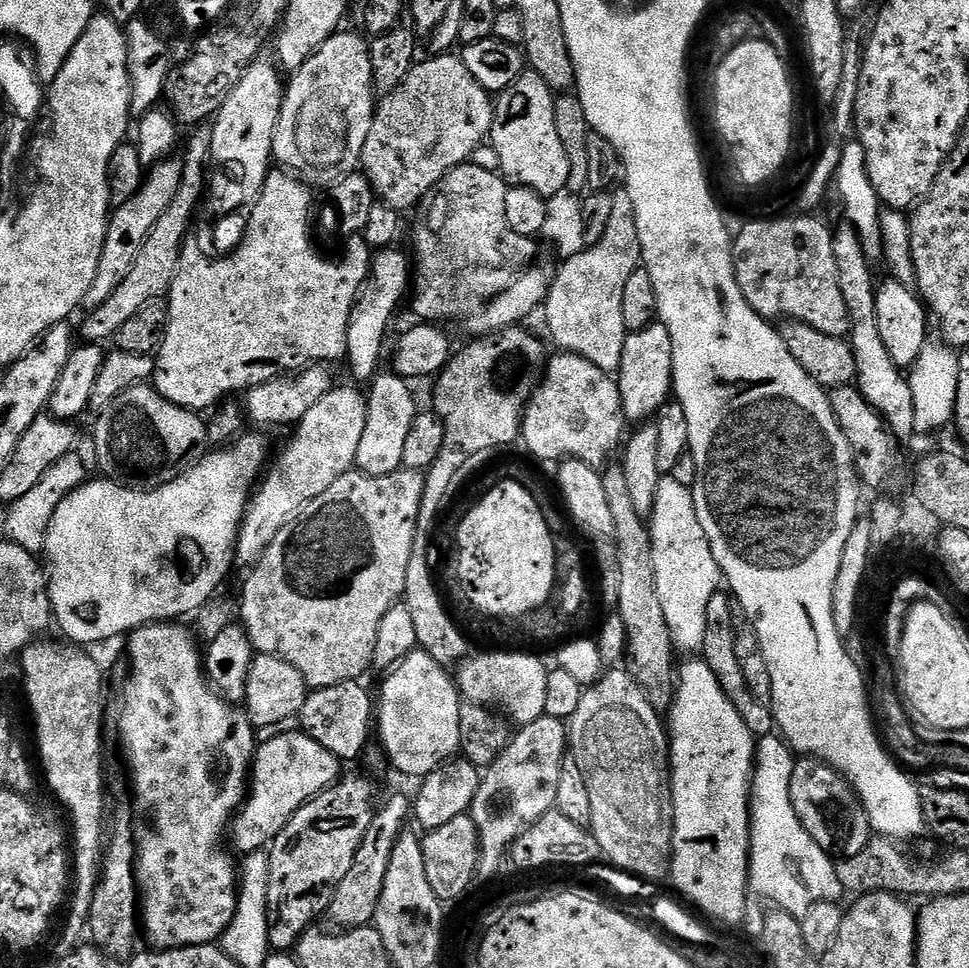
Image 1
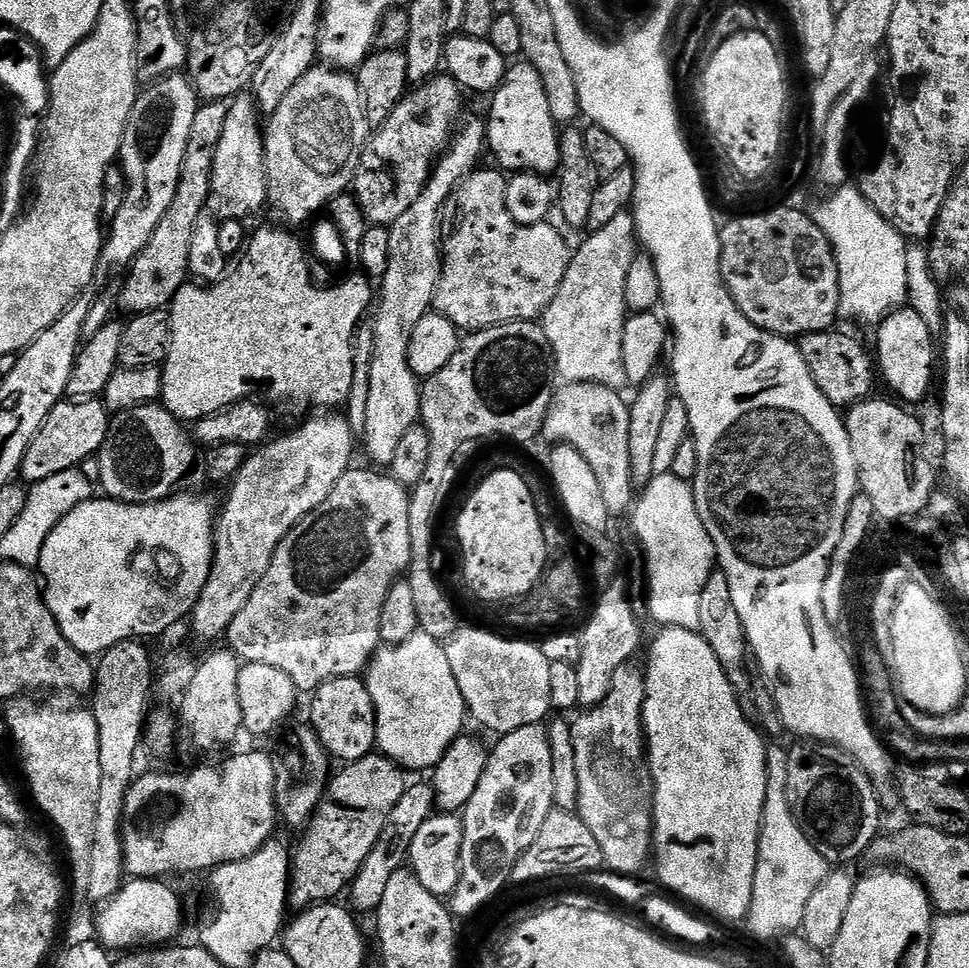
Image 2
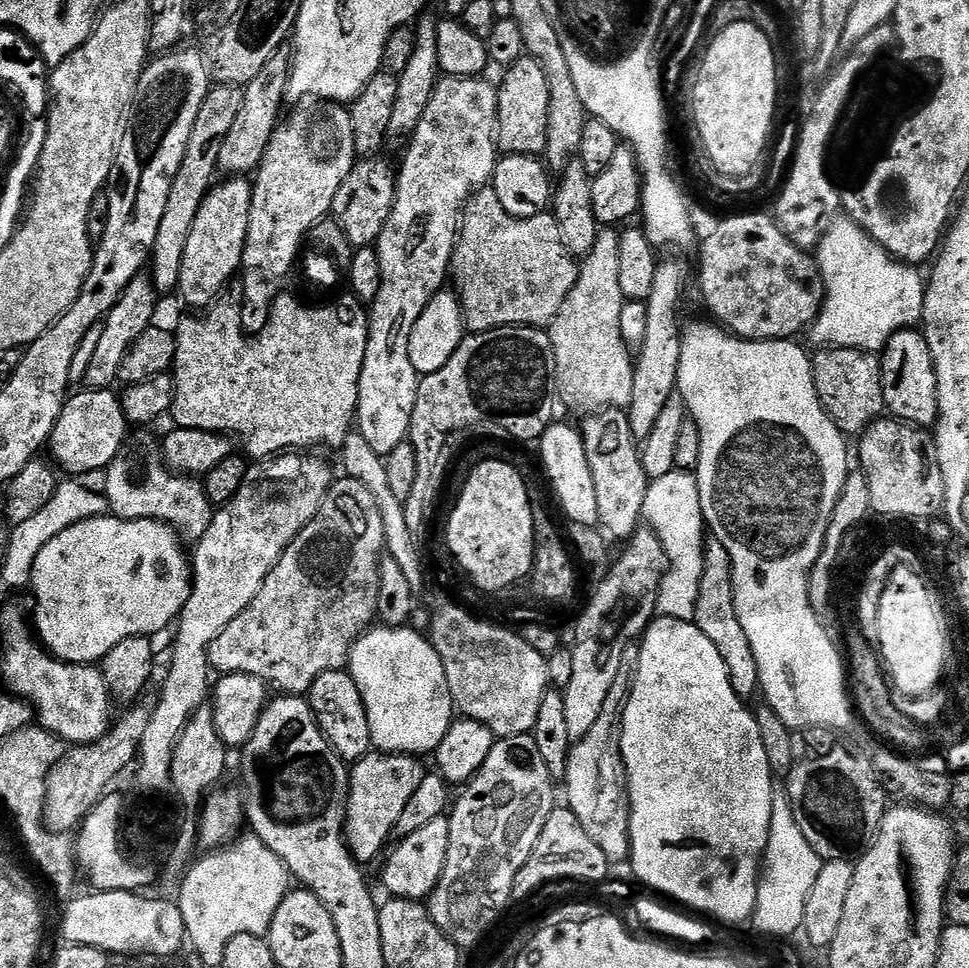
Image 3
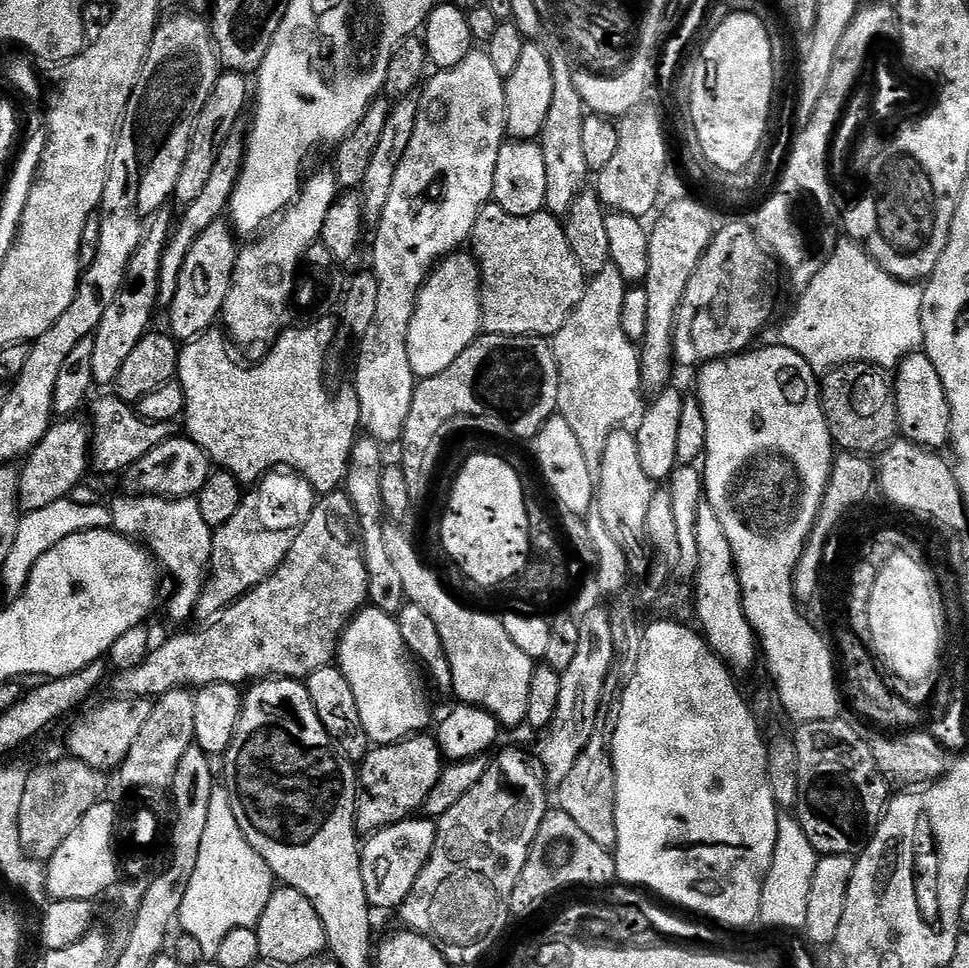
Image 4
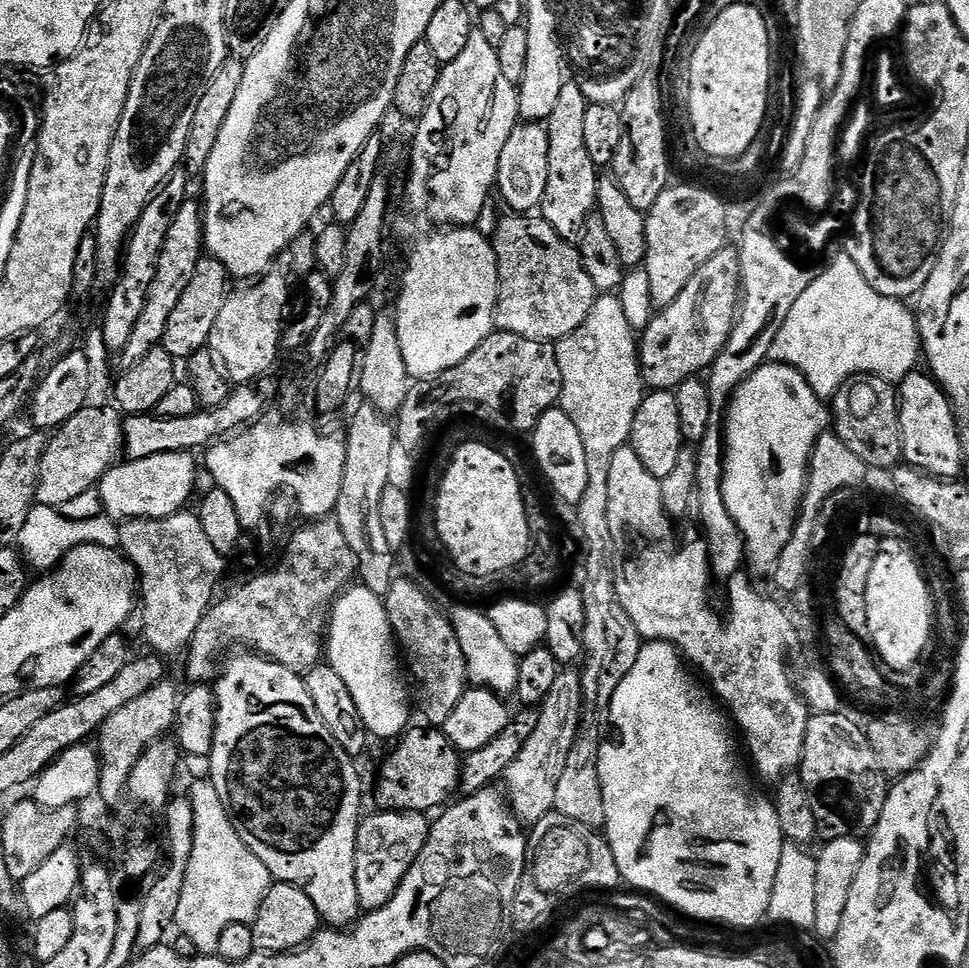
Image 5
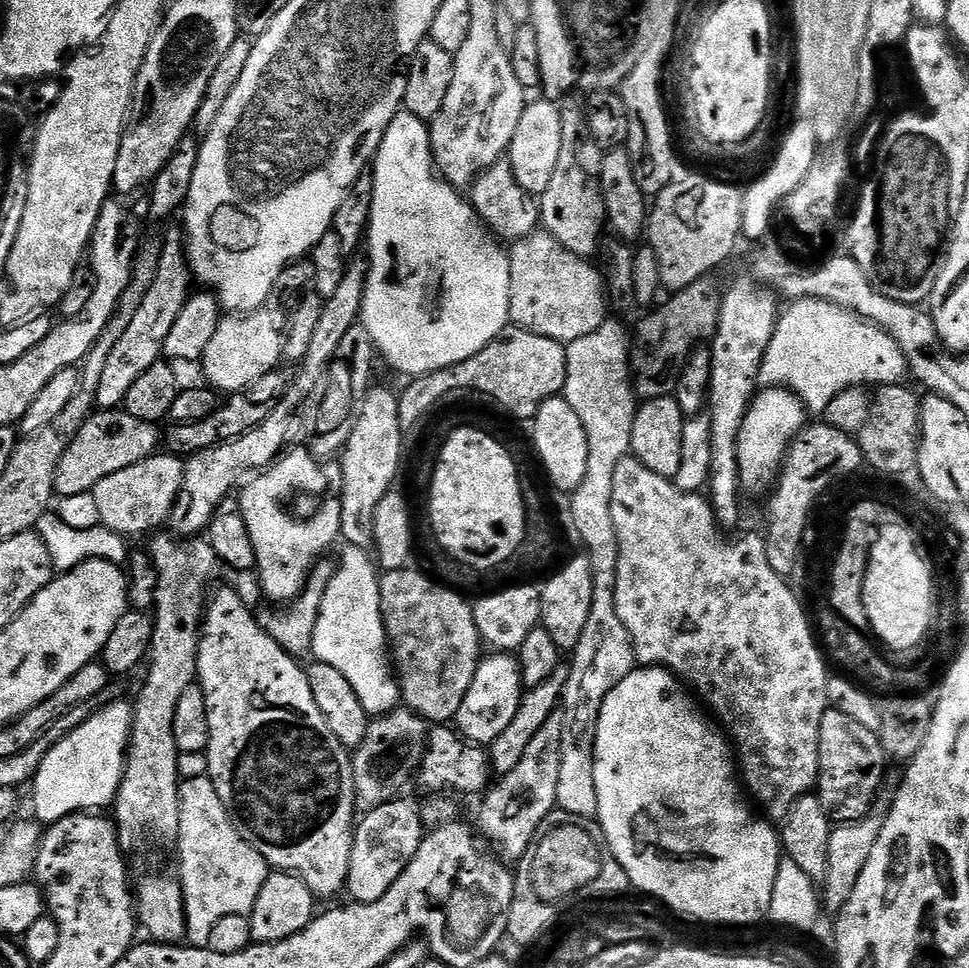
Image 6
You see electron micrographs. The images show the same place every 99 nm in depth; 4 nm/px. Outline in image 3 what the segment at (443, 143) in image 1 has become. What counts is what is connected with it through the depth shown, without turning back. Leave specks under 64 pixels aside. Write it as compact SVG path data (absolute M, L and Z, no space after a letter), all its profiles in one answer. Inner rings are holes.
M360 158L356 165L346 174L342 186L338 186L338 194L334 194L334 202L330 213L331 219L340 225L341 230L350 238L353 249L371 248L386 226L386 218L390 218L390 210L396 197L395 167L388 165L384 158Z

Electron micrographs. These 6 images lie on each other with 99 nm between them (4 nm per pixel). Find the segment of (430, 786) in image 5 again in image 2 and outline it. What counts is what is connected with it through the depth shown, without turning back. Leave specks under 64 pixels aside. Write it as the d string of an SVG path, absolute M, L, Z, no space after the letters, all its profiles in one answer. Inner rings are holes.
M383 754L363 756L360 760L345 763L340 773L329 779L320 805L303 825L299 833L300 841L290 852L290 904L296 910L312 907L313 904L323 904L337 899L340 891L347 889L362 862L366 862L366 854L374 850L374 842L378 842L378 834L382 834L382 826L386 826L386 818L390 818L390 810L398 806L398 798L402 798L406 787L405 769L388 759Z

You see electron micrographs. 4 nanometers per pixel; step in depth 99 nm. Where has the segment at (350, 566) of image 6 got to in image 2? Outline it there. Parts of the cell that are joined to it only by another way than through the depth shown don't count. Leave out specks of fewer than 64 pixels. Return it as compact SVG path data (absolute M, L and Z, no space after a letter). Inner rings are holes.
M418 630L406 638L406 642L381 647L366 669L366 683L376 711L376 743L379 751L405 770L435 769L449 746L465 731L464 718L466 720L464 700L451 674L445 645Z

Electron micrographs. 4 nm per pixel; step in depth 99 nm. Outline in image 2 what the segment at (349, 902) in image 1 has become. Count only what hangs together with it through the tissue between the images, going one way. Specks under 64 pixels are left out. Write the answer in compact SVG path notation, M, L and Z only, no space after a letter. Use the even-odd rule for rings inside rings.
M409 783L405 787L402 798L398 798L398 806L390 810L390 818L386 818L386 826L382 826L382 834L378 834L378 842L374 842L374 850L366 854L366 862L362 862L358 874L351 882L350 893L352 892L353 904L351 907L357 913L368 911L371 913L380 907L382 894L386 894L386 885L390 883L390 877L405 867L408 847L410 842L414 842L414 834L418 834L418 826L422 826L422 822L431 818L435 808L436 795L431 783Z

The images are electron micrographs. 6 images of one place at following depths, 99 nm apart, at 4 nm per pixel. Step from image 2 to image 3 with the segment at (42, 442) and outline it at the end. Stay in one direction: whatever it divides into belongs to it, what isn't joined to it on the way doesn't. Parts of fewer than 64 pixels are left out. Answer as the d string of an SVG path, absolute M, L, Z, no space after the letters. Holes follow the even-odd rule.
M112 388L83 391L73 391L65 399L58 422L54 422L52 437L46 445L47 451L52 451L51 463L72 478L88 478L84 476L91 472L103 473L110 462L114 462L118 450L122 450L130 435L130 425L124 417L119 395Z

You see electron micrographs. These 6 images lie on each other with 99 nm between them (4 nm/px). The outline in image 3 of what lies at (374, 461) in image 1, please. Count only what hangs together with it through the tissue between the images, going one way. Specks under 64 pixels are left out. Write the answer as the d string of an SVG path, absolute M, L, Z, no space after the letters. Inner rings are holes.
M444 76L437 84L430 98L430 106L426 106L426 114L422 114L422 122L418 122L410 137L412 145L404 156L404 162L398 166L394 206L374 245L380 263L382 286L370 302L366 362L362 362L354 424L374 454L379 456L388 456L390 450L395 450L408 440L420 385L414 362L410 362L410 334L414 330L414 322L422 318L422 310L426 310L428 303L442 291L449 279L452 252L456 248L464 207L491 181L492 172L496 169L498 88L495 83L484 79L480 76Z

